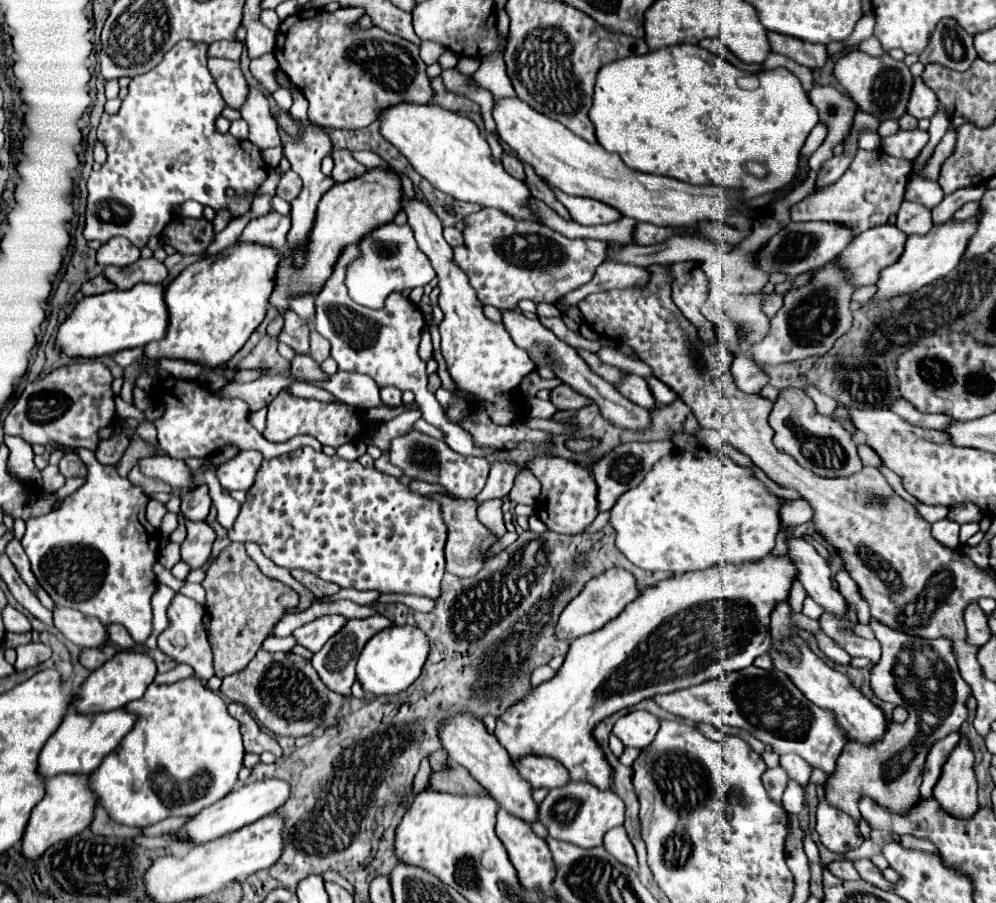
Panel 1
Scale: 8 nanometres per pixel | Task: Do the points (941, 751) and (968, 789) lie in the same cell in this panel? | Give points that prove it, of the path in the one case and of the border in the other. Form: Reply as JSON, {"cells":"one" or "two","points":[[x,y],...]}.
{"cells":"two","points":[[933,797],[933,789],[936,787],[941,773],[943,773],[944,764],[948,761],[952,750],[960,743],[961,737]]}

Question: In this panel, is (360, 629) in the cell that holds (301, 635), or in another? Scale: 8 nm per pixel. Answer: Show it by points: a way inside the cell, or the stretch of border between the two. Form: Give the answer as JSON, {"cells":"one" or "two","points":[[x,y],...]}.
{"cells":"two","points":[[314,653],[319,652],[324,647],[324,644],[327,644],[328,640],[332,639],[332,636],[335,636],[342,628],[345,628],[348,619]]}

